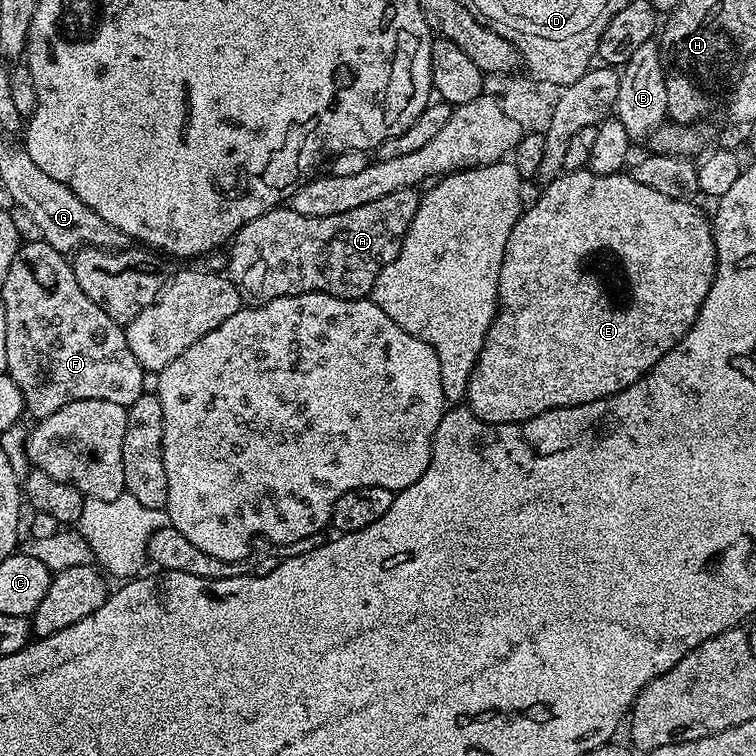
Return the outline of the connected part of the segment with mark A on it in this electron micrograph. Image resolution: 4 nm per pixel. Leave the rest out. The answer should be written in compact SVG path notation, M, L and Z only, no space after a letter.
M406 188L404 190L398 190L386 198L378 198L378 202L366 202L366 206L358 206L358 210L346 210L346 214L326 214L322 218L310 218L306 214L298 214L291 206L272 208L266 214L254 218L254 222L246 222L246 226L242 226L242 230L238 230L235 236L232 237L230 247L226 252L226 275L229 280L234 282L241 301L248 306L265 304L274 298L286 298L287 296L310 294L311 292L325 292L343 300L363 300L371 297L372 287L378 278L378 274L390 262L394 262L394 258L398 258L398 250L402 250L404 236L407 234L410 222L418 210L420 198L421 193L416 188Z

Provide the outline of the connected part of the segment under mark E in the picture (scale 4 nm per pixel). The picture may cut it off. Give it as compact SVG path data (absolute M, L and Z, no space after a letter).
M591 170L564 172L543 185L540 197L521 211L510 230L506 250L502 254L502 270L498 274L498 298L496 317L486 334L484 348L478 354L478 362L470 374L466 406L482 422L487 424L521 424L546 410L569 408L589 404L626 390L638 382L666 353L679 344L682 337L694 326L702 302L716 277L716 243L712 237L709 217L703 216L692 200L666 198L642 182L634 182L630 174L594 174Z

